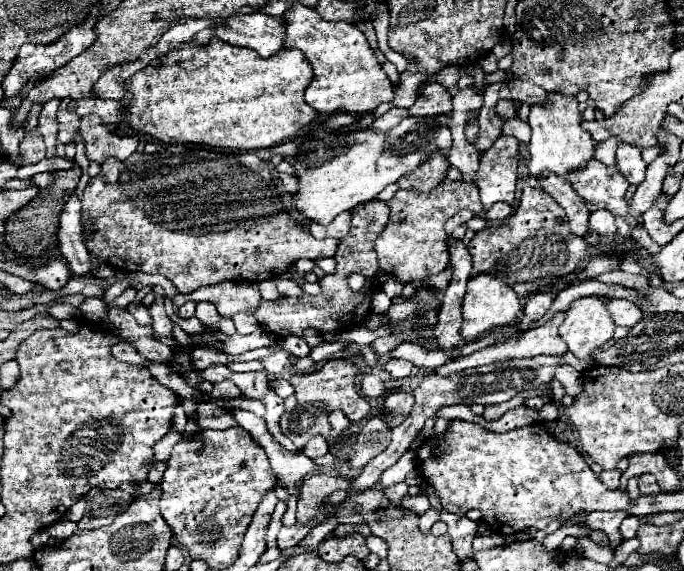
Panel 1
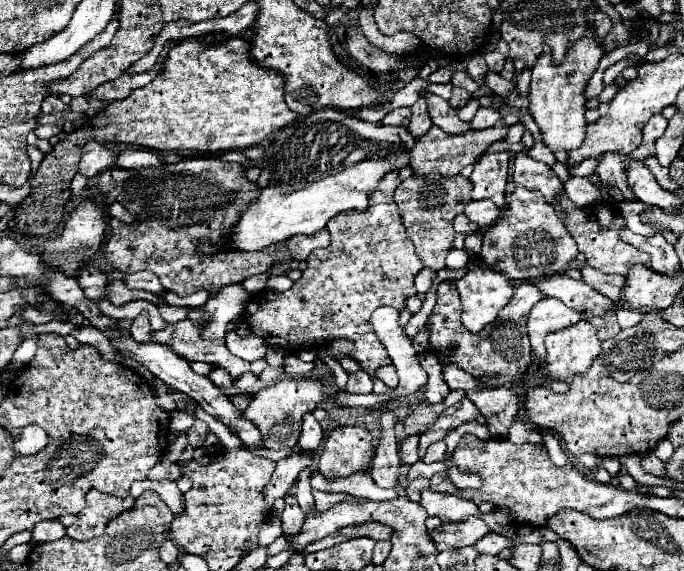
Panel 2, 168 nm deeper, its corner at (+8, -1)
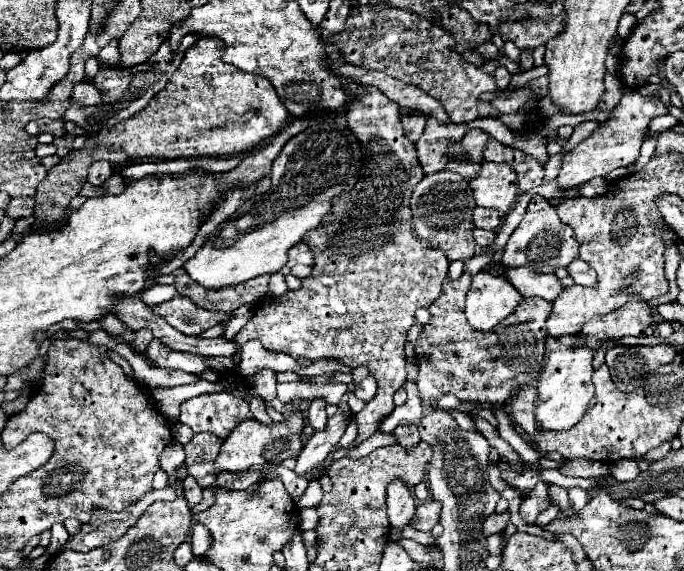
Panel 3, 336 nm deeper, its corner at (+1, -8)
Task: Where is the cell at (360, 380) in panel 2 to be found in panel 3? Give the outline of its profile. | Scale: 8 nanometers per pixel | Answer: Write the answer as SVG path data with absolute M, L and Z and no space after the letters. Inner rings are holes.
M366 377L366 379L362 379L356 387L354 387L354 395L358 397L358 399L362 399L362 401L370 401L374 395L376 395L376 381L374 381L374 377Z

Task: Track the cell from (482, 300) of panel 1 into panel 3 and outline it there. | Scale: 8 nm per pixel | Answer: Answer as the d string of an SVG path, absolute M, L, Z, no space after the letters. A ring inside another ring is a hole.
M480 271L472 277L472 287L466 295L466 319L476 331L488 333L506 319L522 299L506 277Z

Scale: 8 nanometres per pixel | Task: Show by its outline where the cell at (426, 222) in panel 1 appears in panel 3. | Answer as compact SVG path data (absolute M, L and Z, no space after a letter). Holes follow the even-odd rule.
M438 171L426 175L414 189L410 199L414 231L416 235L430 245L430 249L442 249L448 261L468 263L474 257L476 241L472 237L472 209L476 207L472 189L468 181L450 171Z

